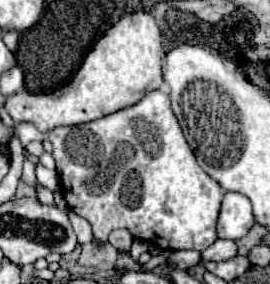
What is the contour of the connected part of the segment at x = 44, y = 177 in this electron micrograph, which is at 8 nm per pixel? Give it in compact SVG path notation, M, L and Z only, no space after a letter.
M36 164L36 178L38 178L40 184L44 184L46 188L50 188L50 190L54 190L54 192L60 188L58 174L52 172L52 170L48 170L48 168L44 168L42 164Z

